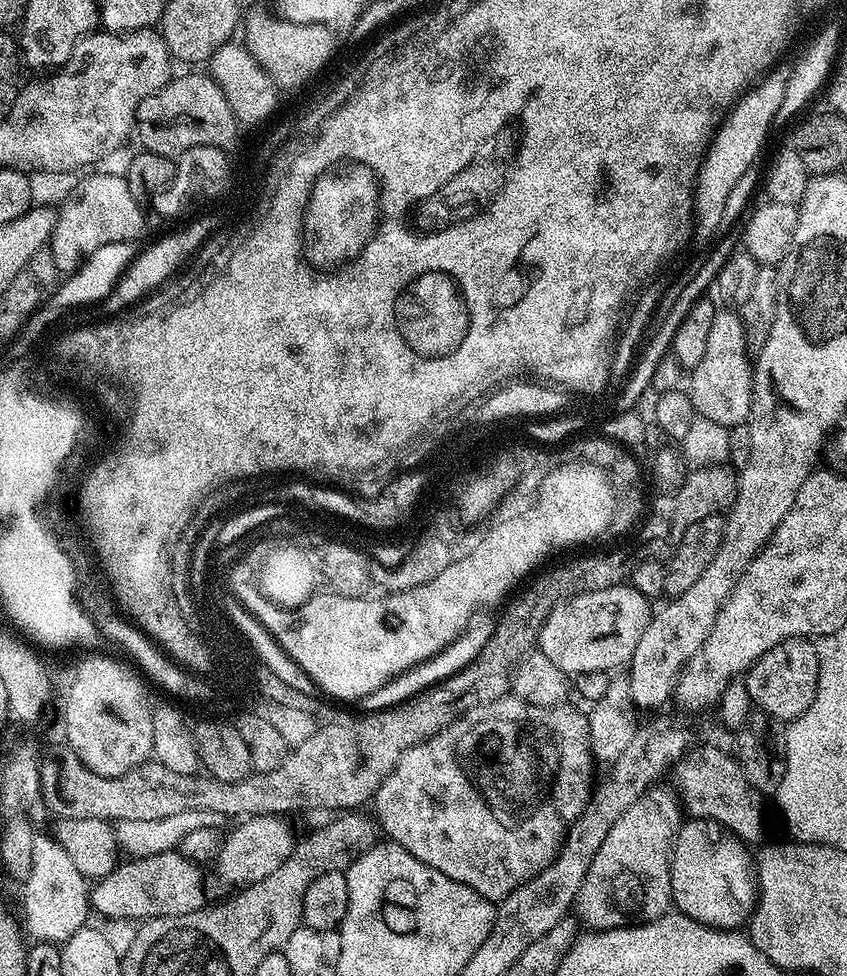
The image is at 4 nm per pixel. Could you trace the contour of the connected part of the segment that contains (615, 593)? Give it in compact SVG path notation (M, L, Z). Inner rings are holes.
M631 584L568 597L557 604L543 624L538 641L539 651L570 676L612 672L614 668L625 667L653 618L654 608L651 606L650 600Z

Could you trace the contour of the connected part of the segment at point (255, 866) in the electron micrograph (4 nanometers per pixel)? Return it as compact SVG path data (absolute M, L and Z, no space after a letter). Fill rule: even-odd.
M256 815L243 819L231 834L225 837L216 859L221 876L235 886L247 886L272 874L289 857L296 845L296 837L285 817Z

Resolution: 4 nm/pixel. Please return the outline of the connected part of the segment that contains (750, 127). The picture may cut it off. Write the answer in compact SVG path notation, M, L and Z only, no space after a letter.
M780 66L773 67L728 113L712 143L708 145L694 189L695 239L708 240L719 230L720 223L724 220L724 211L728 208L728 199L731 198L736 183L747 174L748 167L755 162L756 155L768 136L768 127L773 127L775 112L782 105L783 88L787 78L788 72L784 68L782 70Z

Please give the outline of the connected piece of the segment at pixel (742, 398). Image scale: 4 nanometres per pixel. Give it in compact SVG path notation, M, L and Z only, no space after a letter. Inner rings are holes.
M718 310L714 314L714 326L710 326L706 354L702 354L702 362L698 362L698 366L690 372L690 395L695 415L708 418L727 429L745 423L752 412L753 371L754 364L739 315L732 310Z

